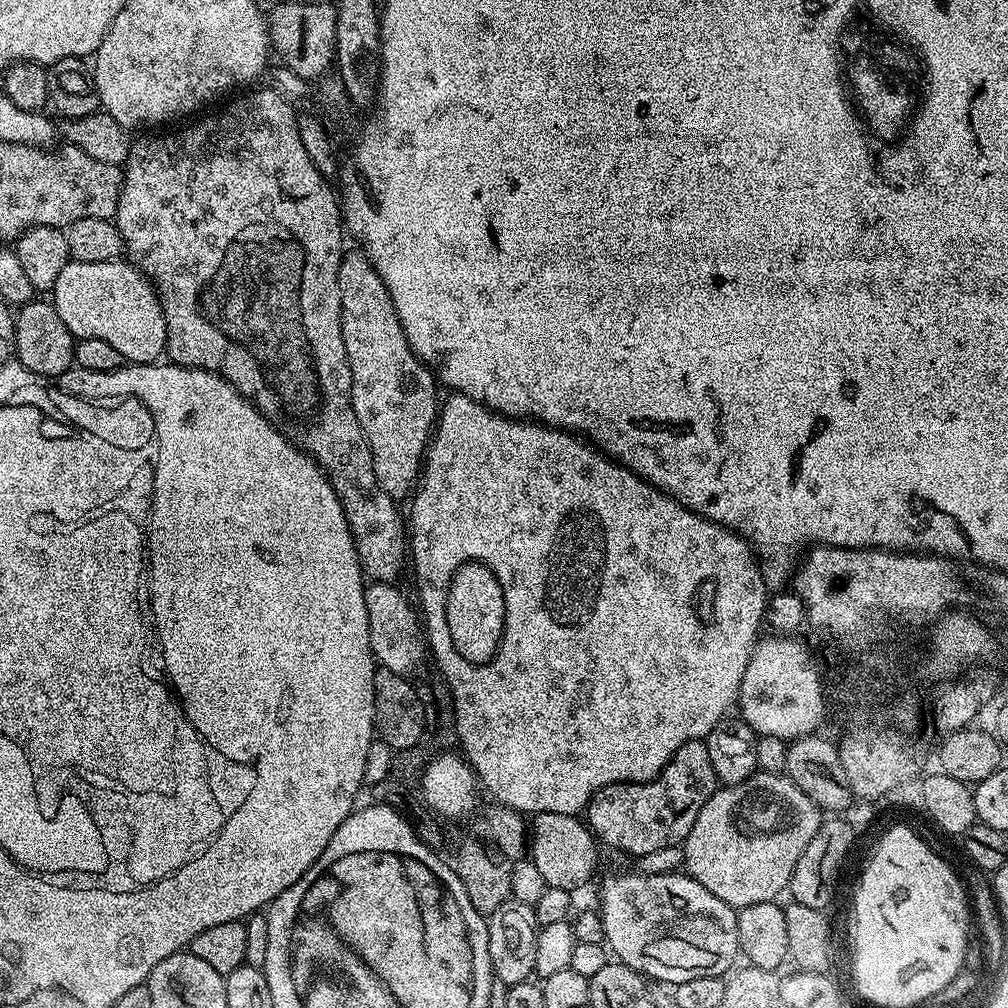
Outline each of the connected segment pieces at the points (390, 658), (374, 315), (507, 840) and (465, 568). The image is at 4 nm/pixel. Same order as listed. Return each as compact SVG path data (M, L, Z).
M372 582L365 587L366 614L370 622L372 655L386 670L411 677L426 660L426 633L417 609L404 597L404 592L392 582Z
M351 250L345 251L344 256L340 260L340 269L338 270L338 290L340 291L340 301L342 302L342 314L340 315L342 318L342 342L346 346L346 358L348 359L350 374L352 375L352 405L354 406L354 414L358 418L358 422L364 431L366 442L372 451L374 474L378 478L382 490L386 490L386 494L390 494L393 500L400 502L403 501L402 498L404 495L407 497L409 493L413 491L414 485L417 483L418 477L422 472L426 449L430 443L430 437L438 419L438 400L436 404L436 388L438 389L438 384L434 379L432 369L421 364L419 358L414 354L414 350L410 346L410 342L398 322L398 314L394 310L394 302L390 298L390 294L386 290L382 278L376 273L375 266L368 261L368 257L364 255L363 251L355 251L356 252L351 252Z
M491 807L484 813L481 811L471 821L472 833L465 838L460 853L457 854L456 860L454 859L456 873L466 886L470 902L474 902L474 910L482 914L491 914L502 901L509 899L512 890L512 869L525 859L526 845L530 840L530 832L521 813L515 812L513 808Z
M463 564L448 581L446 599L442 604L454 650L471 664L486 664L496 657L504 633L506 606L504 591L498 578L485 564Z

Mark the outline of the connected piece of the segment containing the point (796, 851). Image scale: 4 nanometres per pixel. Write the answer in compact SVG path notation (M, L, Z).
M757 770L742 782L717 787L706 806L698 810L698 818L694 818L694 826L690 826L690 834L683 842L683 871L706 886L714 898L722 898L722 902L737 910L754 906L754 902L776 900L779 892L792 883L801 848L812 832L817 832L817 810L810 797L798 790L796 783L784 772Z

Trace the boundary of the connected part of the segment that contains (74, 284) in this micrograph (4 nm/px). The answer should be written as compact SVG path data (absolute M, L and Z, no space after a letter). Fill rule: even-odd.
M69 259L58 274L58 282L50 289L50 302L58 310L58 318L66 322L66 330L81 340L98 338L114 346L130 364L155 364L165 355L168 346L166 318L160 305L160 294L155 284L131 262L123 259L110 262L78 262Z

